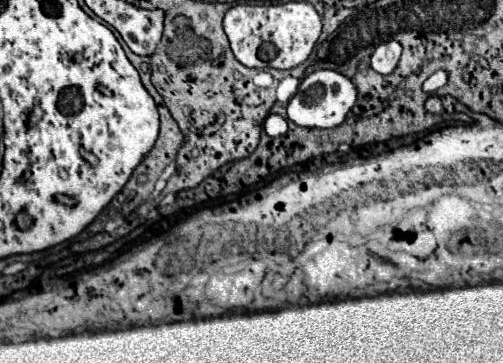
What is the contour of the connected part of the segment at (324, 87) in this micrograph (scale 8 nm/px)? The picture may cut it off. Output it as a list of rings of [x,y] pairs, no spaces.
[[[316,70],[308,74],[298,94],[288,102],[288,120],[306,128],[336,128],[344,122],[350,108],[356,104],[356,86],[350,78],[334,70]]]

